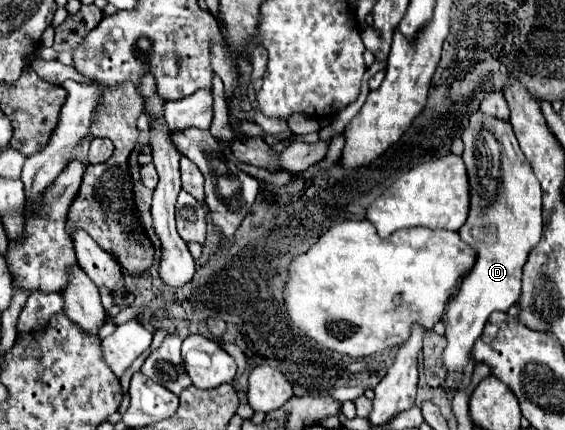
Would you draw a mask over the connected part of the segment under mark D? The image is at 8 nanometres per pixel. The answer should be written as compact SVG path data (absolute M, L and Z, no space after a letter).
M475 112L471 114L469 126L463 132L463 144L465 144L463 160L465 160L467 176L469 176L471 206L469 206L469 218L459 230L459 236L477 252L477 260L475 260L475 266L465 274L459 292L449 298L443 318L441 318L441 322L445 324L445 338L447 338L447 346L443 350L443 368L447 376L457 376L455 392L463 392L471 384L473 370L477 366L477 362L471 356L471 350L477 338L481 336L487 318L493 312L507 312L519 300L521 270L527 260L527 254L537 246L541 238L541 226L543 226L541 224L541 186L517 144L511 124L505 120L489 118L481 112Z

